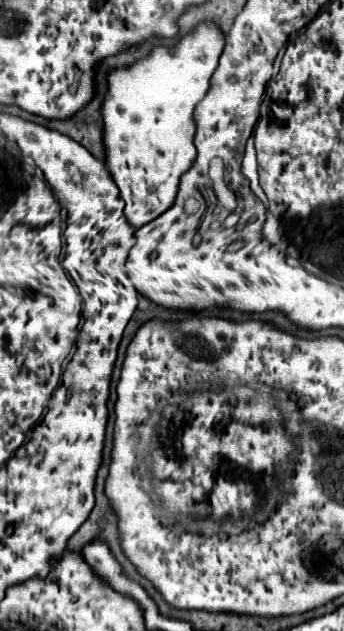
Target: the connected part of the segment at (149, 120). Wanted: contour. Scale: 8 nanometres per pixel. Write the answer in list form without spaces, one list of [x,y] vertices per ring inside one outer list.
[[[216,23],[198,25],[190,33],[186,33],[172,47],[152,47],[146,57],[136,59],[130,67],[118,67],[108,71],[108,93],[102,101],[102,143],[106,151],[106,169],[110,171],[112,181],[120,189],[120,197],[126,201],[124,215],[130,225],[142,227],[168,211],[176,199],[180,177],[192,167],[196,161],[194,147],[194,109],[206,97],[210,79],[218,67],[218,59],[226,45],[226,37]]]

